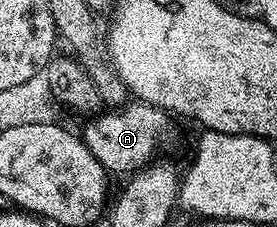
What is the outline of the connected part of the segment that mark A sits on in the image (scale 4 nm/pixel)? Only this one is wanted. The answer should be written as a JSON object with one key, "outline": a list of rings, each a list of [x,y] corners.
{"outline":[[[134,101],[123,106],[121,111],[122,115],[106,113],[110,115],[104,115],[96,120],[87,129],[85,138],[88,140],[90,151],[107,172],[134,173],[150,167],[155,162],[154,154],[157,153],[158,147],[168,146],[177,137],[178,131],[174,128],[175,120],[167,112],[160,107],[151,107],[149,103]]]}

